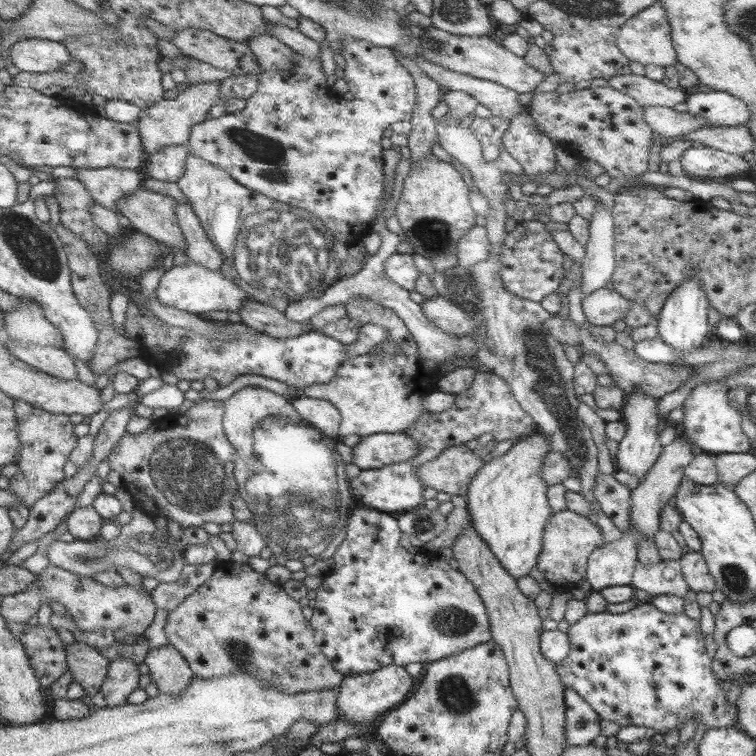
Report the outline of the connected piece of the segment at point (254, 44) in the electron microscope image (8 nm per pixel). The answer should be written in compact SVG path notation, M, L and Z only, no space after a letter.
M268 33L248 39L247 45L257 56L263 71L287 71L291 69L293 50Z

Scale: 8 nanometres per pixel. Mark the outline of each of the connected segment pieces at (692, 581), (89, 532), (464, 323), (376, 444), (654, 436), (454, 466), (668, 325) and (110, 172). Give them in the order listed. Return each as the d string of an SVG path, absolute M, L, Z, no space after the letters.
M689 551L679 560L688 588L694 592L714 592L715 579L710 575L709 565L700 552Z
M88 505L88 507L74 508L68 514L67 524L68 532L74 538L94 541L100 538L100 532L104 532L104 524L108 524L108 520L104 520L92 505Z
M441 296L424 300L421 309L436 328L456 336L468 335L472 329L483 323L479 314L468 314Z
M376 433L361 437L361 441L353 447L352 463L361 470L378 469L383 466L410 460L419 453L419 442L406 433Z
M636 391L628 394L626 402L621 408L621 421L626 425L625 437L619 442L618 453L614 462L616 470L624 470L633 474L639 480L654 466L656 458L662 452L662 446L658 442L658 426L660 426L660 412L657 396L646 394L644 391Z
M464 442L448 447L438 458L420 466L419 479L438 492L466 496L470 481L484 464L472 451Z
M688 276L679 287L671 292L668 300L663 304L658 318L657 334L664 339L675 351L691 354L704 344L704 338L710 330L710 301L702 282L696 276Z
M118 168L76 169L76 179L84 182L95 203L119 212L119 203L136 194L141 180L137 170Z

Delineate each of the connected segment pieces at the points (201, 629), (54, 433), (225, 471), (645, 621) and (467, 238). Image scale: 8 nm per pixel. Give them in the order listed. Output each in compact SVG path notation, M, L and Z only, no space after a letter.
M234 564L226 570L217 570L185 601L169 612L165 627L169 644L175 646L190 665L195 677L218 679L236 673L255 674L264 685L270 685L284 693L338 690L345 678L315 641L315 628L304 616L304 604L296 596L288 595L276 581L268 580L266 573L259 573L247 564Z
M17 399L16 413L20 418L20 442L23 451L19 455L19 471L11 478L10 492L15 492L26 506L32 508L40 499L52 492L57 484L64 478L64 464L68 462L70 452L76 446L74 426L70 422L70 416L55 414L47 410L37 408L27 400Z
M212 399L197 400L195 405L184 414L168 413L155 420L151 426L136 435L124 433L117 445L108 453L107 459L111 470L120 473L122 488L130 493L135 501L135 508L144 510L151 518L163 516L176 520L180 528L201 526L206 522L224 524L231 522L234 515L234 496L238 494L239 485L234 473L237 456L234 445L222 432L224 403Z
M648 601L643 605L624 612L587 613L566 633L571 648L565 660L555 663L564 686L572 688L604 720L625 726L653 728L656 733L665 734L669 730L680 730L692 717L700 720L705 730L732 727L738 724L738 708L726 701L726 692L719 688L712 660L704 648L704 636L700 624L686 614L660 612Z
M476 225L468 231L458 244L459 266L465 270L486 262L491 255L491 243L487 239L487 228Z

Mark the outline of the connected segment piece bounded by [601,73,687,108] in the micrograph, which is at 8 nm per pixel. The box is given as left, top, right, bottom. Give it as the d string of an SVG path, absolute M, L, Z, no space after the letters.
M618 75L601 83L630 95L641 107L665 106L672 108L687 100L680 89L668 88L662 81L655 81L646 75Z

